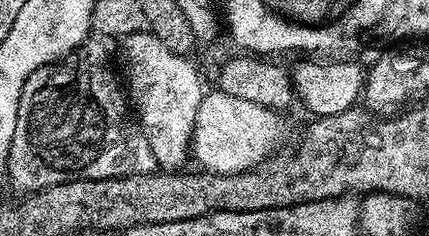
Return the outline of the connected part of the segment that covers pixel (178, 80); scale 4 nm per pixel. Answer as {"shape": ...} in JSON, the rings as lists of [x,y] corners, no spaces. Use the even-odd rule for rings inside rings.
{"shape":[[[147,30],[128,34],[123,37],[122,44],[124,60],[132,75],[130,100],[157,165],[164,170],[183,169],[180,167],[190,160],[194,118],[202,95],[200,76],[187,55],[170,50],[170,46]]]}

